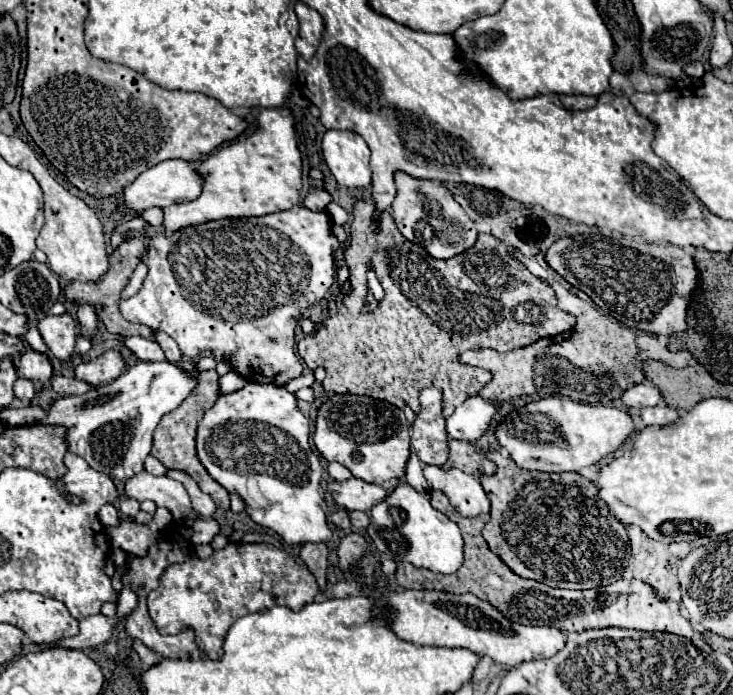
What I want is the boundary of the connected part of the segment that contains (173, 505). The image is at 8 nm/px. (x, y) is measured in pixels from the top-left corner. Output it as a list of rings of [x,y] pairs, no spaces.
[[[146,470],[126,480],[126,496],[142,502],[152,500],[156,506],[164,506],[172,512],[176,522],[182,520],[194,520],[196,514],[190,506],[188,492],[184,486],[176,480],[170,480],[168,476],[152,476]]]

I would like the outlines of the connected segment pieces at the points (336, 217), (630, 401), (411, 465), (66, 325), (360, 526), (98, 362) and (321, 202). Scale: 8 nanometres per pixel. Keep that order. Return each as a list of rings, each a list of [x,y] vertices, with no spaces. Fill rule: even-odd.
[[[330,204],[328,208],[326,208],[326,212],[330,214],[330,218],[334,220],[334,224],[340,224],[340,226],[344,226],[346,222],[348,222],[348,214],[346,214],[346,210],[344,208],[340,208],[338,204]]]
[[[650,382],[644,384],[636,384],[630,386],[624,394],[622,394],[622,402],[626,406],[634,406],[634,408],[644,408],[644,406],[658,406],[664,402],[660,390],[656,386],[652,386]]]
[[[412,452],[410,458],[408,458],[408,464],[406,464],[406,476],[404,476],[416,490],[420,490],[422,494],[428,492],[428,484],[424,482],[424,476],[422,476],[422,462],[418,460],[418,456]]]
[[[70,314],[46,316],[38,322],[38,330],[44,338],[44,344],[58,360],[66,362],[74,354],[76,320]]]
[[[350,510],[348,516],[350,516],[350,522],[352,522],[352,528],[354,530],[358,530],[358,532],[364,532],[366,530],[366,526],[368,526],[368,512]]]
[[[110,350],[92,362],[84,362],[74,368],[74,376],[90,386],[100,386],[104,382],[116,380],[124,372],[124,360],[118,352]]]
[[[316,188],[316,190],[308,192],[308,196],[304,198],[302,204],[304,204],[308,210],[324,210],[330,202],[332,202],[332,196],[330,196],[326,190]]]

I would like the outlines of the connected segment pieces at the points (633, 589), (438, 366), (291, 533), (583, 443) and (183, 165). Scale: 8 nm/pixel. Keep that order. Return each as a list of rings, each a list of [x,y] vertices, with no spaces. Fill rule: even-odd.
[[[438,492],[430,498],[430,504],[454,520],[464,532],[464,564],[454,574],[434,574],[424,568],[416,568],[408,562],[398,560],[396,582],[402,588],[420,588],[420,590],[444,590],[452,594],[472,592],[474,596],[490,602],[504,618],[532,624],[532,626],[554,626],[562,632],[582,632],[590,628],[634,628],[634,630],[660,630],[686,636],[692,640],[704,640],[702,632],[690,626],[690,620],[682,616],[680,604],[676,600],[666,600],[658,596],[650,584],[642,580],[618,580],[608,586],[592,590],[560,590],[550,588],[542,582],[522,578],[514,574],[486,544],[482,538],[482,528],[488,522],[490,514],[480,514],[476,518],[466,518],[450,504],[448,496]]]
[[[356,202],[354,222],[350,226],[350,246],[344,252],[346,264],[350,268],[352,290],[336,304],[336,310],[322,320],[320,328],[312,336],[304,336],[298,346],[298,354],[310,370],[324,368],[324,390],[336,394],[364,394],[376,400],[386,400],[398,408],[410,406],[416,414],[420,412],[418,394],[422,388],[442,390],[442,408],[448,418],[456,406],[478,392],[478,382],[490,382],[492,374],[485,369],[462,366],[458,356],[470,348],[494,348],[494,350],[516,350],[536,342],[538,338],[558,336],[574,328],[576,318],[558,308],[558,298],[554,290],[540,278],[536,278],[518,258],[508,254],[504,246],[492,234],[480,234],[474,248],[458,254],[450,260],[436,260],[428,256],[420,246],[408,242],[396,228],[392,216],[384,212],[378,220],[378,230],[374,222],[372,202]],[[368,258],[376,266],[376,276],[380,278],[386,298],[376,308],[376,314],[364,318],[360,314],[366,294],[366,266]],[[412,352],[412,370],[406,372],[406,356]]]
[[[248,382],[242,390],[222,394],[198,422],[196,450],[208,474],[230,494],[238,494],[246,504],[248,516],[282,536],[284,544],[328,542],[332,538],[326,524],[326,502],[320,494],[322,466],[310,448],[310,422],[300,412],[296,396],[284,386]]]
[[[548,396],[512,410],[498,426],[496,440],[506,448],[512,460],[526,470],[568,472],[592,466],[604,456],[614,454],[634,432],[632,418],[618,408],[602,404],[582,404],[570,398]]]
[[[164,160],[160,164],[156,164],[154,168],[148,168],[144,170],[132,184],[128,184],[122,192],[122,200],[124,204],[134,210],[134,212],[144,212],[148,208],[164,208],[164,206],[170,206],[170,204],[176,204],[176,202],[186,202],[186,200],[192,200],[200,194],[200,176],[194,172],[194,168],[190,168],[190,162],[184,162],[184,160]]]

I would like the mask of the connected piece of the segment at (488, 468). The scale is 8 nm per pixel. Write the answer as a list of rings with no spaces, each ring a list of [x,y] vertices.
[[[448,440],[448,446],[450,446],[450,458],[442,466],[444,470],[460,468],[464,472],[470,472],[476,478],[496,474],[496,464],[490,462],[482,452],[478,452],[470,442]]]

